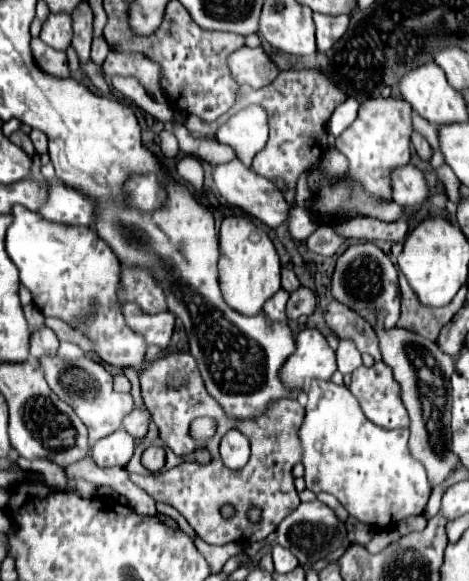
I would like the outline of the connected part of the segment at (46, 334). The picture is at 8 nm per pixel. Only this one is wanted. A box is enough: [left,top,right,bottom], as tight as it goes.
[29,327,59,359]

